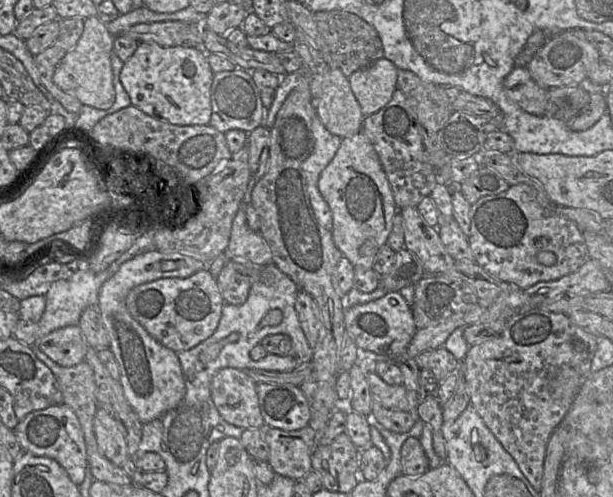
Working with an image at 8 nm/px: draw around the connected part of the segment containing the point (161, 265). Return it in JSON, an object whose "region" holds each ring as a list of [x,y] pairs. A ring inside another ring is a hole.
{"region":[[[158,251],[142,252],[123,262],[118,270],[101,287],[98,296],[97,309],[101,315],[112,351],[120,369],[120,383],[124,396],[143,423],[160,418],[166,412],[177,407],[186,392],[185,377],[182,372],[177,353],[155,340],[129,313],[126,299],[129,292],[144,283],[162,278],[187,278],[200,270],[209,270],[209,264],[192,256],[180,253],[162,253]]]}

